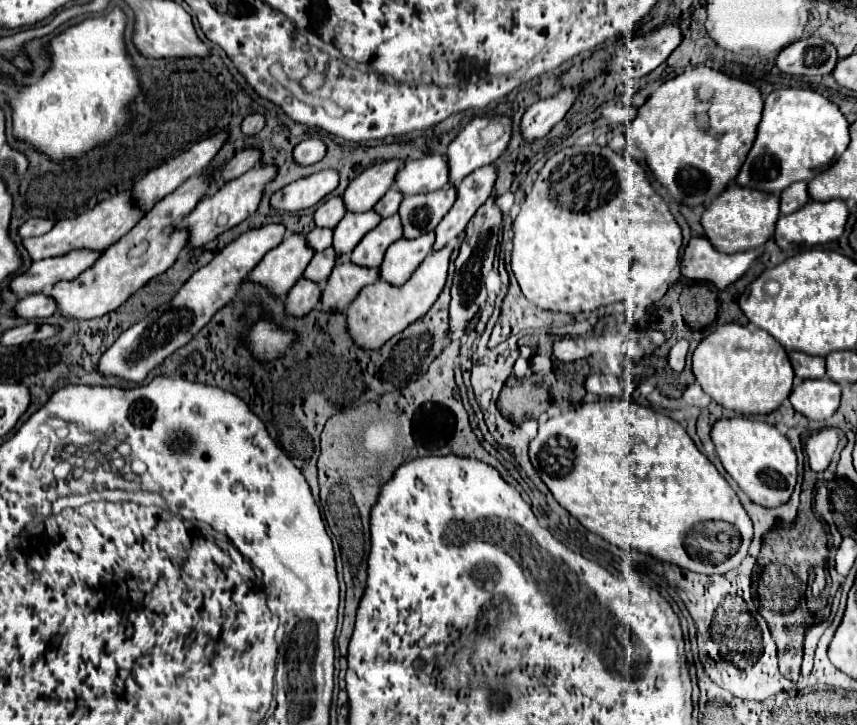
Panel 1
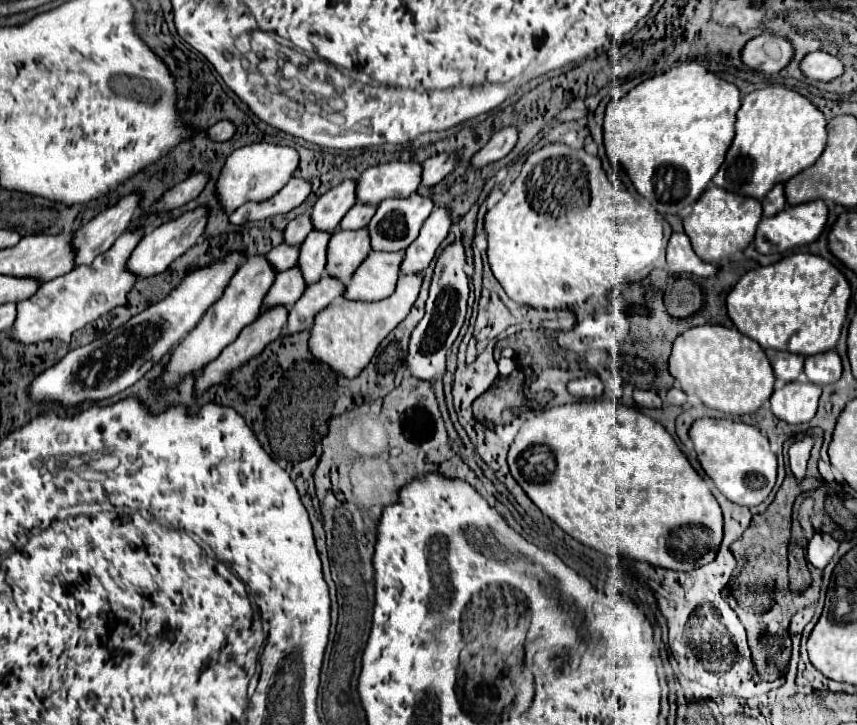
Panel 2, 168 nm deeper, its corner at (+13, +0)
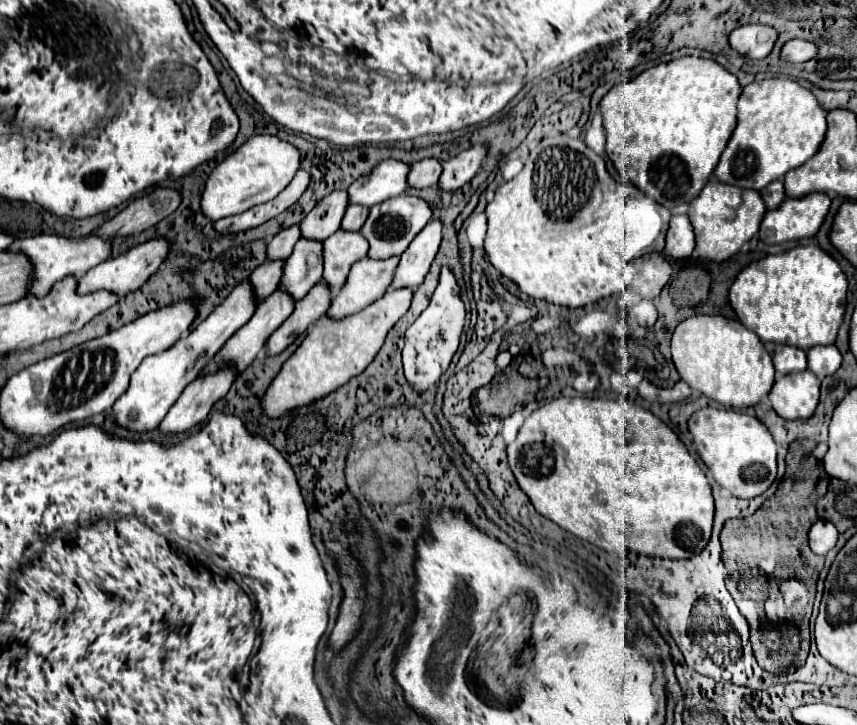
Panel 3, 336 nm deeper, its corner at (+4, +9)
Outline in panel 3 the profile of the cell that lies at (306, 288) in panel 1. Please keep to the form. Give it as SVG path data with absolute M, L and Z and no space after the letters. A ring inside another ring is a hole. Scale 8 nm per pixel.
M232 365L212 375L194 379L184 389L180 399L172 405L172 409L166 413L158 429L162 433L186 433L194 425L202 423L208 417L214 403L228 393L234 379L236 379L236 369Z

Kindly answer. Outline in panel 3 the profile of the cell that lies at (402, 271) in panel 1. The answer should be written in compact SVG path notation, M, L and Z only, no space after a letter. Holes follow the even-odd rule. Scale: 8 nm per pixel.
M364 257L356 261L356 265L352 265L350 269L346 285L336 297L332 297L332 305L326 315L332 319L344 319L350 313L356 313L374 303L388 289L396 265L398 257L390 257L384 261Z

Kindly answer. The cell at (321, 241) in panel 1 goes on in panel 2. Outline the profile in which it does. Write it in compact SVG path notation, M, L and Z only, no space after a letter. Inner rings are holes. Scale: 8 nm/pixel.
M285 242L275 246L269 254L267 254L267 260L275 266L277 272L283 272L283 270L289 270L293 268L297 262L299 262L299 246L287 246Z

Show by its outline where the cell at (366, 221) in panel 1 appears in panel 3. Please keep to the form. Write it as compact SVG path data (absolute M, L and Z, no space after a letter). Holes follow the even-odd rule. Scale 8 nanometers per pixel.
M300 239L292 255L284 261L278 289L300 301L316 283L322 281L322 243Z

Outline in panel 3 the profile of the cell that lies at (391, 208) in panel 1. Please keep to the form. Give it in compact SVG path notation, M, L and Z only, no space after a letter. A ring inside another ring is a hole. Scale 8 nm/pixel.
M350 205L342 217L342 223L340 223L340 229L344 231L358 231L364 221L368 217L368 209L366 207L360 207L360 205Z

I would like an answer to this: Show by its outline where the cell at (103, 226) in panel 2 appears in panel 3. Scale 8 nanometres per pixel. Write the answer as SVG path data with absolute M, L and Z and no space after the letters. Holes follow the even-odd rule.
M36 235L30 239L16 239L10 249L6 251L20 251L24 257L28 257L30 265L34 265L32 269L32 277L30 277L30 285L26 295L34 295L34 297L44 297L44 293L48 293L52 289L52 285L56 281L62 281L64 277L72 275L72 277L82 277L88 269L96 267L98 263L102 263L104 259L110 257L110 241L100 239L96 235L86 235L82 239L66 239L66 237L56 237L56 235Z

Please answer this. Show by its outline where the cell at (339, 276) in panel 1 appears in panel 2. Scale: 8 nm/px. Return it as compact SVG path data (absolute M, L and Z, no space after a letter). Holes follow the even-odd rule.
M325 274L319 282L307 286L305 294L289 310L287 330L293 334L293 332L301 332L301 330L311 328L311 322L315 320L315 316L325 306L329 306L335 298L339 298L343 294L345 294L345 284L339 282L337 278L331 278L329 274Z

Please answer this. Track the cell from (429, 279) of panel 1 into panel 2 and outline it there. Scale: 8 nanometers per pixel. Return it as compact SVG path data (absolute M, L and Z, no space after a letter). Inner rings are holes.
M401 274L395 292L377 302L363 302L363 300L335 300L315 318L311 328L311 352L317 360L327 362L339 374L353 378L357 376L373 358L381 340L407 318L411 306L419 296L419 286L423 284L423 274Z

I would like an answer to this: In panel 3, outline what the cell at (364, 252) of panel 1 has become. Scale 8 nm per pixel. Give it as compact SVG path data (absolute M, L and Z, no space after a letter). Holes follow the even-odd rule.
M336 231L322 243L324 249L324 275L322 281L332 293L336 293L350 273L350 265L364 259L368 253L368 241L358 231Z

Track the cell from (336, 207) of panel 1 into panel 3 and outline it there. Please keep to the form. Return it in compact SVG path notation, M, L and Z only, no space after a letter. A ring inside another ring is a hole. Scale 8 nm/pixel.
M292 225L284 231L280 231L268 245L266 245L266 257L270 261L284 261L284 257L288 257L296 245L296 241L300 239L300 229L298 225Z

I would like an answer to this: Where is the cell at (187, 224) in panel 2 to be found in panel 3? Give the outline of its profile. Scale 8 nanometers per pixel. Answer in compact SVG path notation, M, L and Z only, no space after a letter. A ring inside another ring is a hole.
M152 239L152 241L146 241L138 247L132 247L128 253L124 255L118 255L114 259L108 259L100 265L96 265L94 269L90 269L86 275L82 275L78 279L78 287L76 287L76 293L92 293L92 291L112 291L116 293L118 297L126 297L128 293L136 291L138 287L144 285L144 281L162 265L162 261L166 259L168 255L168 241L166 239Z

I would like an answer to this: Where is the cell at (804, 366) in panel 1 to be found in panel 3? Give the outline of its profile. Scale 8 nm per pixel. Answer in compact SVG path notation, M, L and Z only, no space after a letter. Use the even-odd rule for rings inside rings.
M766 343L764 347L768 355L772 357L772 363L778 375L806 369L806 353L802 349L788 347L788 345L776 345L776 343Z

